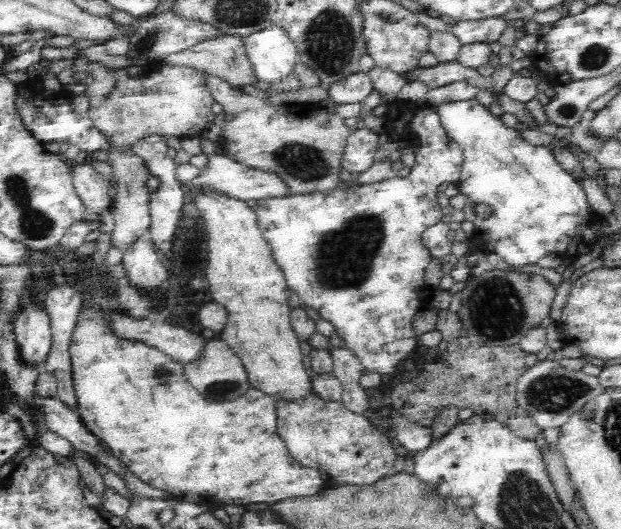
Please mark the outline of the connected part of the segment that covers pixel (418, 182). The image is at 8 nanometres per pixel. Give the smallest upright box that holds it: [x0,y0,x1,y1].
[252,99,464,376]

